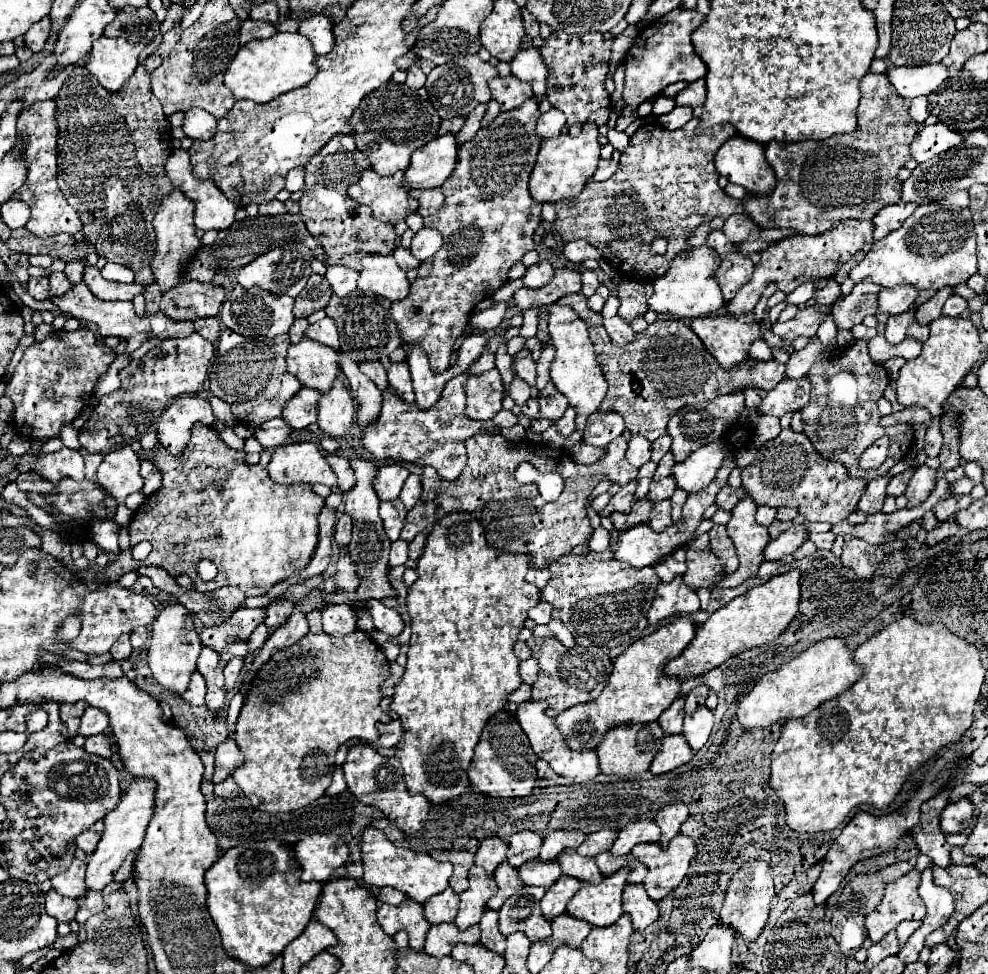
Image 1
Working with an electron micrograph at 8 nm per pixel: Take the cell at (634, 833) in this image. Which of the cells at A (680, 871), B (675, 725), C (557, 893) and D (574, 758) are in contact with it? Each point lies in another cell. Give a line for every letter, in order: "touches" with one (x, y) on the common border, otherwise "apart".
A: touches (643, 842)
B: apart
C: apart
D: apart

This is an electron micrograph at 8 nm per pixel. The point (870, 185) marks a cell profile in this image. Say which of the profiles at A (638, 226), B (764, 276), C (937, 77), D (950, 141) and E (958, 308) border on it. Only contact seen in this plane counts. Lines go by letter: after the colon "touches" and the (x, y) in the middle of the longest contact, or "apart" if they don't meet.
A: touches (742, 206)
B: touches (833, 226)
C: touches (894, 89)
D: touches (909, 146)
E: apart

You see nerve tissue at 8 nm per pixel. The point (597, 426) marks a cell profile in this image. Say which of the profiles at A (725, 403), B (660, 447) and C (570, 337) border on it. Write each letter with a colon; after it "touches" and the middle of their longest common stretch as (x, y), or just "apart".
A: apart
B: apart
C: touches (587, 418)

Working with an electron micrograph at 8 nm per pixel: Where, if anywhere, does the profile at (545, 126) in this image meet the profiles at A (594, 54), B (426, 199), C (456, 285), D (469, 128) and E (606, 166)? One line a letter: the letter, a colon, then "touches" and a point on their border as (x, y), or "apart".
A: touches (562, 112)
B: apart
C: touches (535, 128)
D: apart
E: apart

